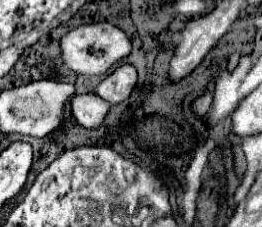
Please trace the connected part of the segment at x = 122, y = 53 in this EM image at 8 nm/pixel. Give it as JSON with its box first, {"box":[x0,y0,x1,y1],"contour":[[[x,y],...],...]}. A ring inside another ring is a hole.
{"box":[60,23,132,75],"contour":[[[112,23],[80,25],[80,27],[72,29],[68,35],[64,35],[60,45],[62,45],[64,63],[80,75],[106,75],[112,65],[116,65],[118,61],[128,57],[132,51],[132,43],[126,37],[126,33]]]}

